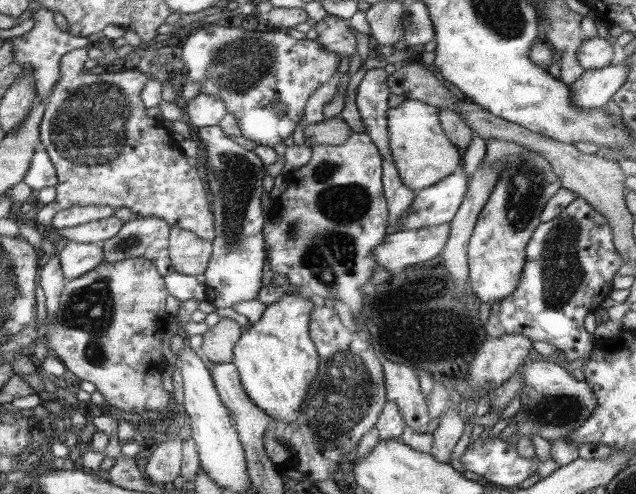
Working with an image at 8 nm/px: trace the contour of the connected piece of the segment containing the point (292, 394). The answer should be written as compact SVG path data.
M302 291L283 294L276 302L267 304L263 316L257 323L244 328L233 349L232 363L237 367L243 389L255 405L271 415L273 423L282 426L297 419L299 407L302 406L303 399L306 398L307 391L317 375L317 362L321 362L321 358L317 358L315 352L314 340L310 337L313 306L313 301Z

